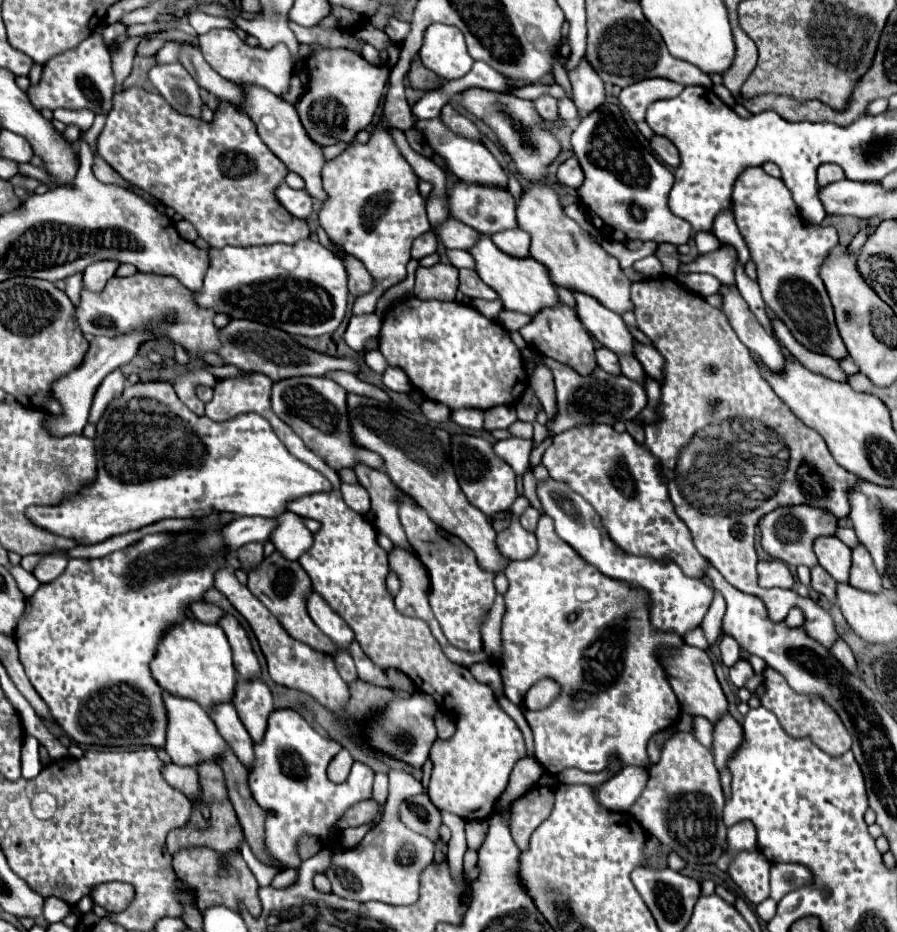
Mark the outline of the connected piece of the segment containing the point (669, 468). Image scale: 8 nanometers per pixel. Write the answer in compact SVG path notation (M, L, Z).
M671 276L633 282L631 302L635 304L637 328L653 340L655 348L665 358L665 380L659 406L663 418L661 422L645 426L645 444L661 462L661 474L665 476L671 502L679 518L689 526L697 550L723 574L731 586L759 596L765 602L771 620L783 620L791 606L799 606L805 614L803 628L807 634L831 648L837 640L835 624L815 600L801 598L795 590L775 592L759 588L753 538L759 518L783 504L809 504L825 508L837 518L847 516L847 488L855 484L857 476L841 468L827 450L825 440L813 428L807 428L791 412L791 408L775 396L763 380L755 358L731 328L725 312L707 304L707 300L699 294L683 288Z

